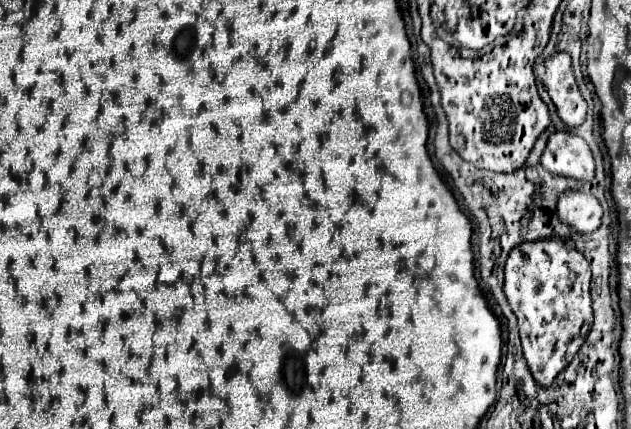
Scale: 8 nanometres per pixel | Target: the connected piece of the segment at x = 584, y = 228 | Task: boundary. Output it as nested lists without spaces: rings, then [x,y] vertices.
[[[580,190],[566,192],[558,200],[558,218],[578,234],[592,234],[600,228],[602,206],[592,194]]]

